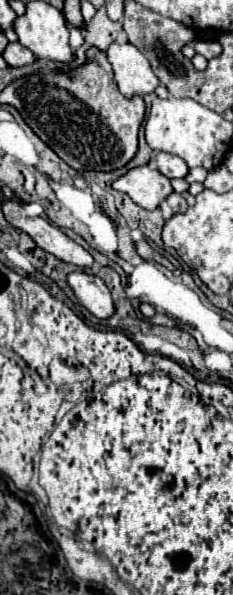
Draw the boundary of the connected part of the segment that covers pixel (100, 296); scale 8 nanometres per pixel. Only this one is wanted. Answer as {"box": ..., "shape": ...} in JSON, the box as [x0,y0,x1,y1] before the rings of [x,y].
{"box":[68,272,116,320],"shape":[[[72,272],[68,274],[68,284],[80,300],[80,304],[88,308],[96,318],[106,320],[116,312],[110,290],[102,282],[102,278],[86,272]]]}

